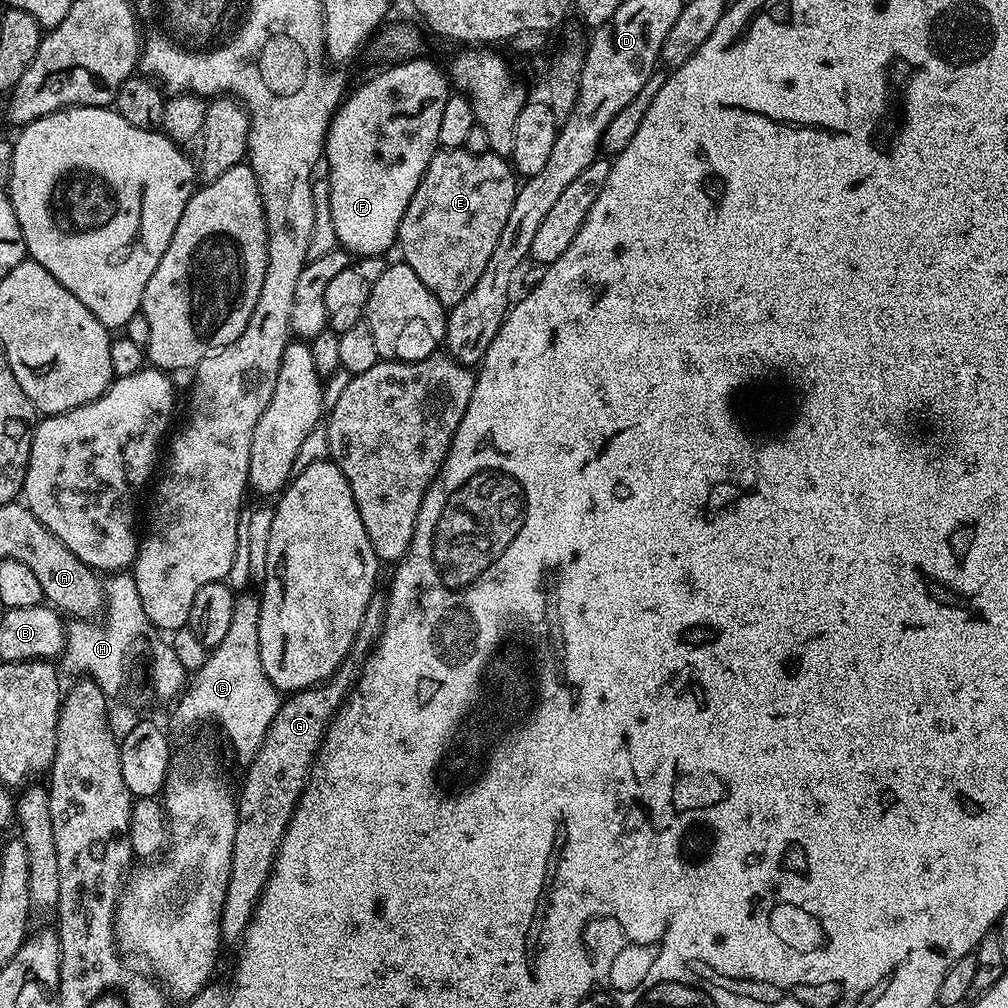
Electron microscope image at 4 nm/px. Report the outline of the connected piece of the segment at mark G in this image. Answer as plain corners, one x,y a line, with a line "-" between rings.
341,666
330,679
315,688
291,693
281,703
278,714
274,714
274,722
270,722
270,730
266,730
263,746
247,761
248,773
244,776
240,792
238,788
234,854
220,919
220,935
225,941
239,941
252,921
256,902
266,886
276,861
276,852
292,820
296,801
308,785
308,774
316,760
316,751
324,741
328,725
353,687
354,676
347,672
347,667

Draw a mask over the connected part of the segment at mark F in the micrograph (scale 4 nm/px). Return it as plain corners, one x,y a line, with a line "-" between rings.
420,59
402,60
393,63
391,66
384,66
384,69
377,76
370,77
365,84
360,85
353,93
351,91
344,98
332,118
332,125
328,128
328,138
324,142
324,156
326,157
326,164
328,160
326,183
330,194
330,218
334,218
334,234
337,245
356,258
383,257
384,251
391,244
393,247
397,243
400,235
400,223
406,214
406,206
410,206
410,198
414,198
414,190
418,190
418,182
422,182
422,174
426,174
426,166
430,166
433,154
438,151
438,126
442,123
442,110
445,108
450,95
450,80
445,69
443,72
434,61

